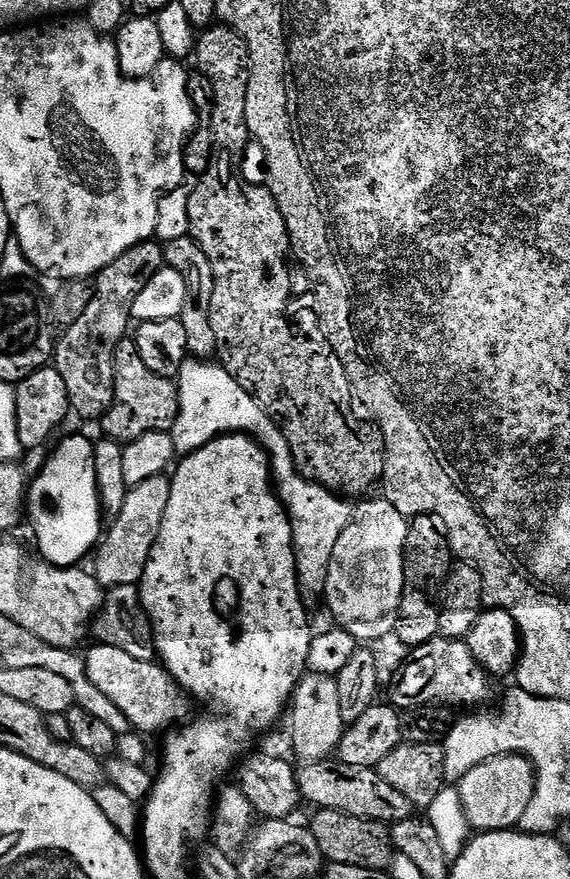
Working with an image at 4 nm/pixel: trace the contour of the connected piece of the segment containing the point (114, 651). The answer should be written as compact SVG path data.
M99 642L93 645L89 652L83 653L86 674L90 674L90 682L94 682L94 686L98 686L98 690L102 690L102 694L106 694L106 698L110 698L110 702L114 702L114 706L118 706L122 714L126 714L137 733L163 733L183 725L193 715L193 701L169 676L163 664L156 660L142 662L142 658L134 658L126 654L126 650L118 650L118 646Z

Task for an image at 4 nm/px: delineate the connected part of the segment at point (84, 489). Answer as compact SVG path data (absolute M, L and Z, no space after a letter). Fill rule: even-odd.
M84 436L66 437L26 492L26 516L32 519L32 532L44 555L41 557L56 568L79 565L80 559L97 547L102 536L102 505L96 491L92 445L93 441Z

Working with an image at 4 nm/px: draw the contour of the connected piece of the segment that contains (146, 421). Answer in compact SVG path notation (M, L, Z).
M125 338L116 348L116 385L112 409L102 418L103 435L127 442L151 432L171 432L180 409L179 387L169 377L154 374L138 354L135 339Z

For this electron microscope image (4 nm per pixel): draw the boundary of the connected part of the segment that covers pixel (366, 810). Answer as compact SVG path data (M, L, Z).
M329 758L316 764L305 763L298 772L300 794L305 801L313 800L317 809L329 808L350 814L354 818L377 820L380 824L399 826L413 819L414 805L410 798L402 798L374 768L346 766Z

